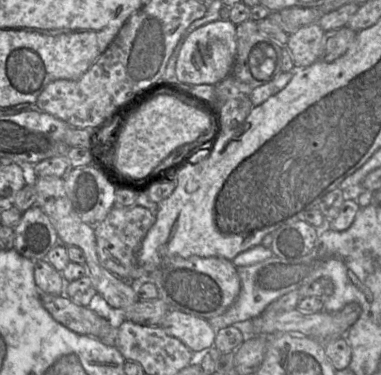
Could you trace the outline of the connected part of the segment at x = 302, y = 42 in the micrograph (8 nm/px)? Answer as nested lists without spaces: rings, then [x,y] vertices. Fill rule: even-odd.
[[[312,23],[289,34],[286,47],[291,53],[295,68],[306,68],[319,60],[324,33],[318,23]]]

